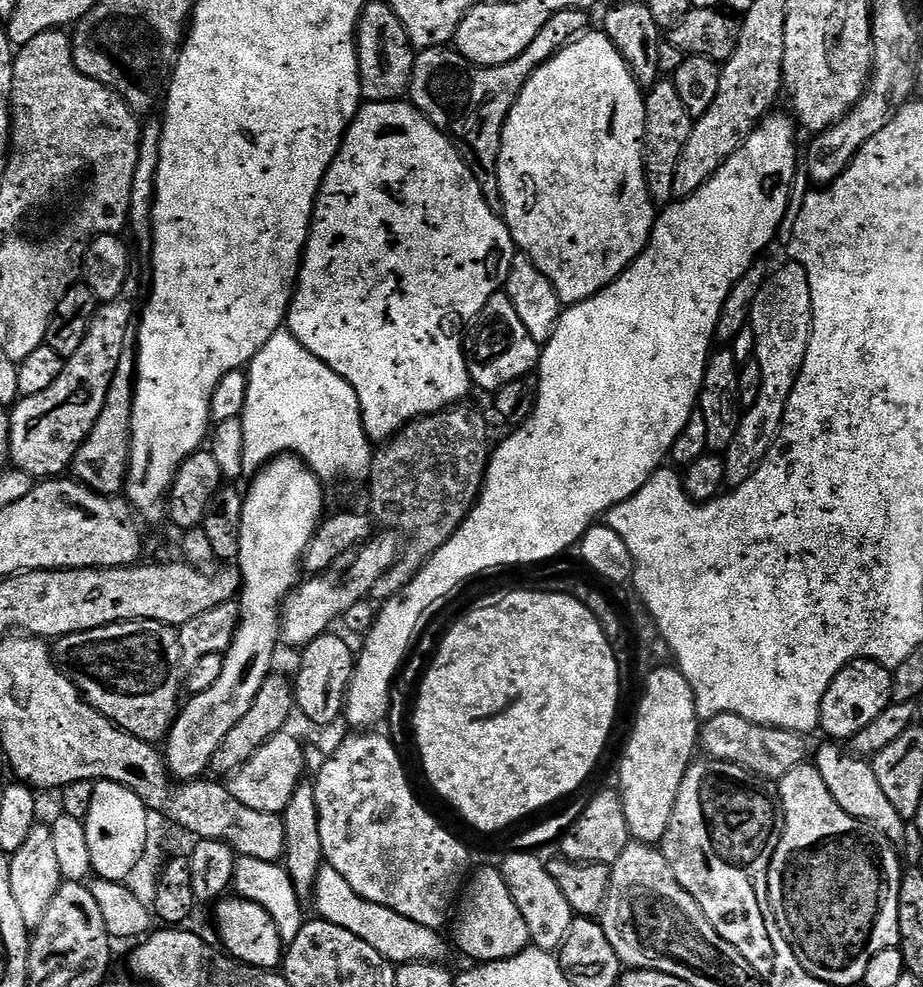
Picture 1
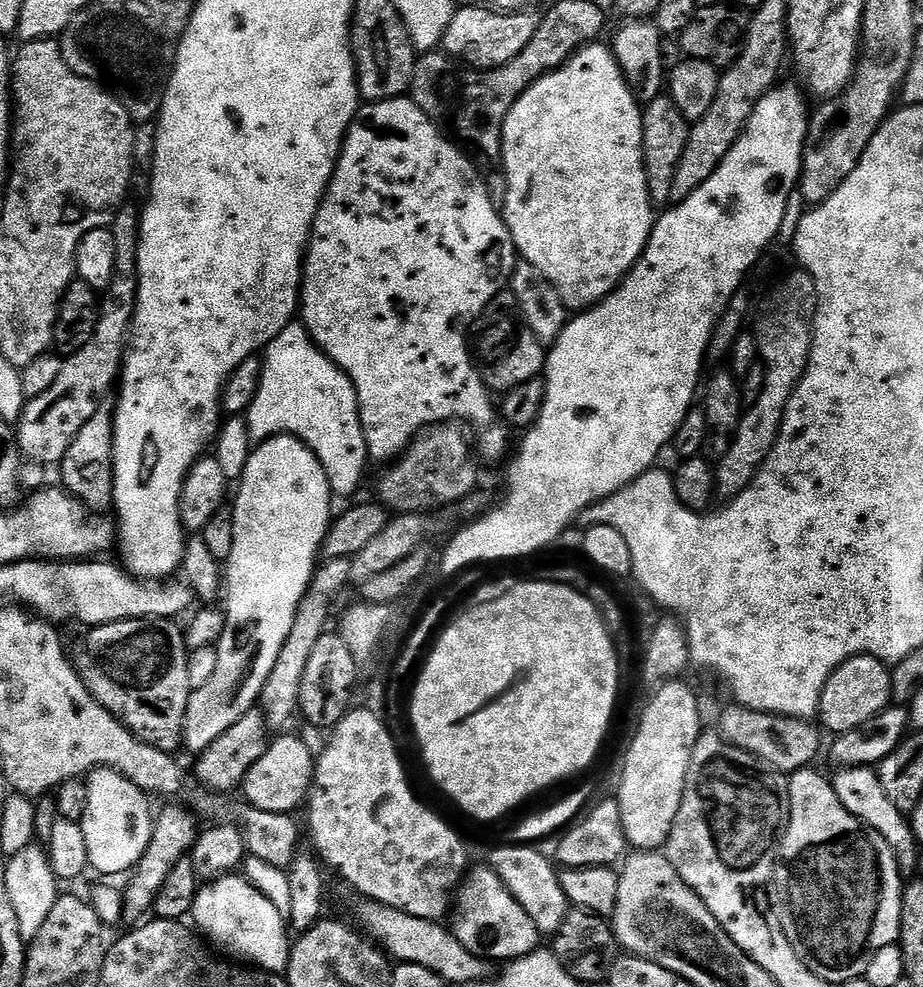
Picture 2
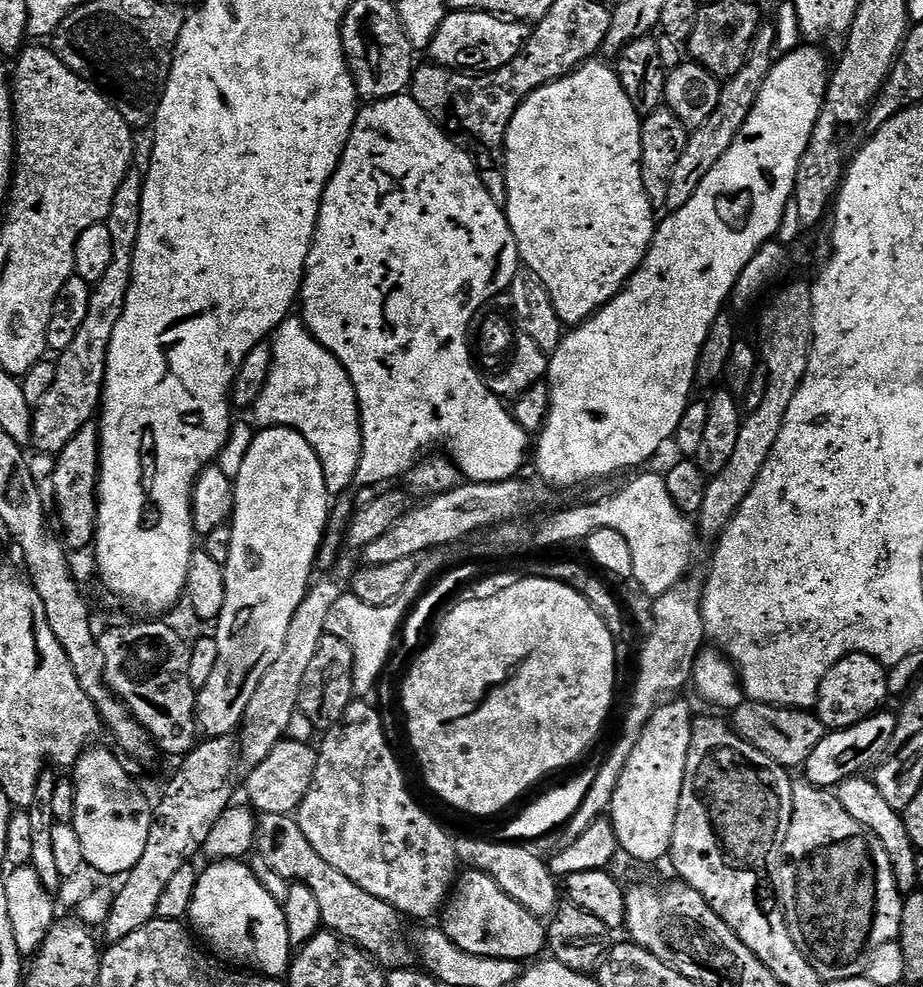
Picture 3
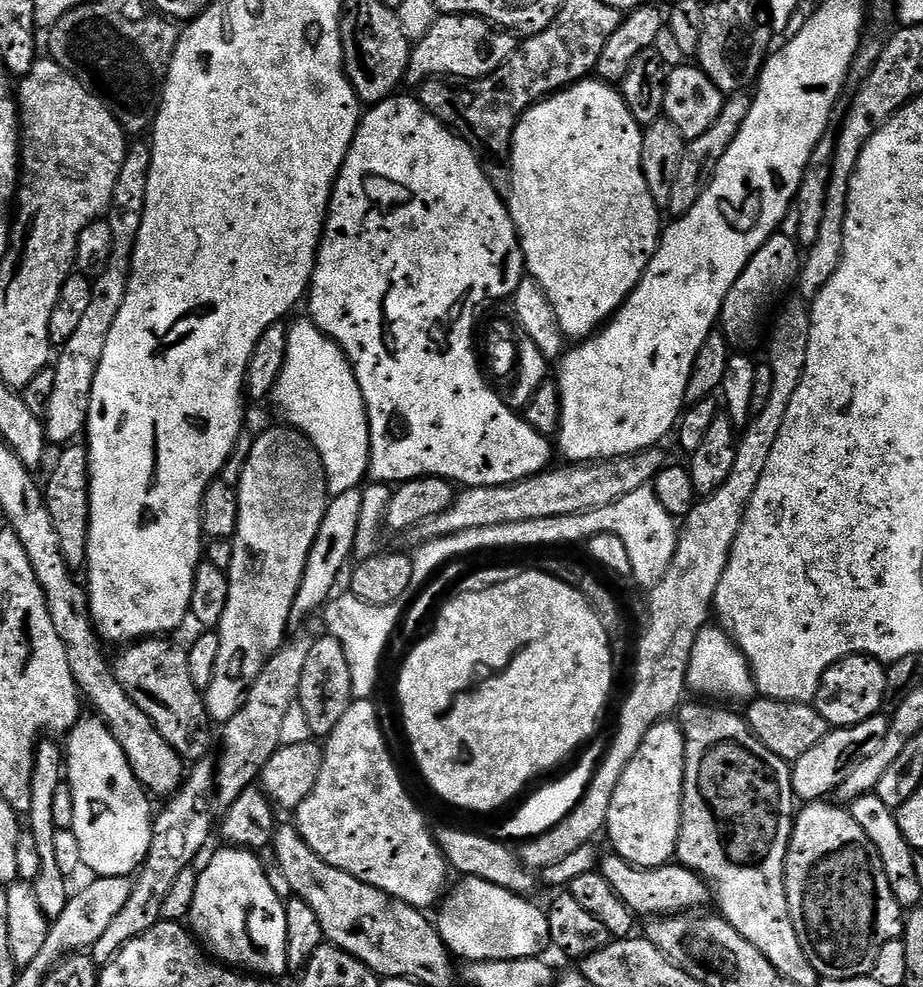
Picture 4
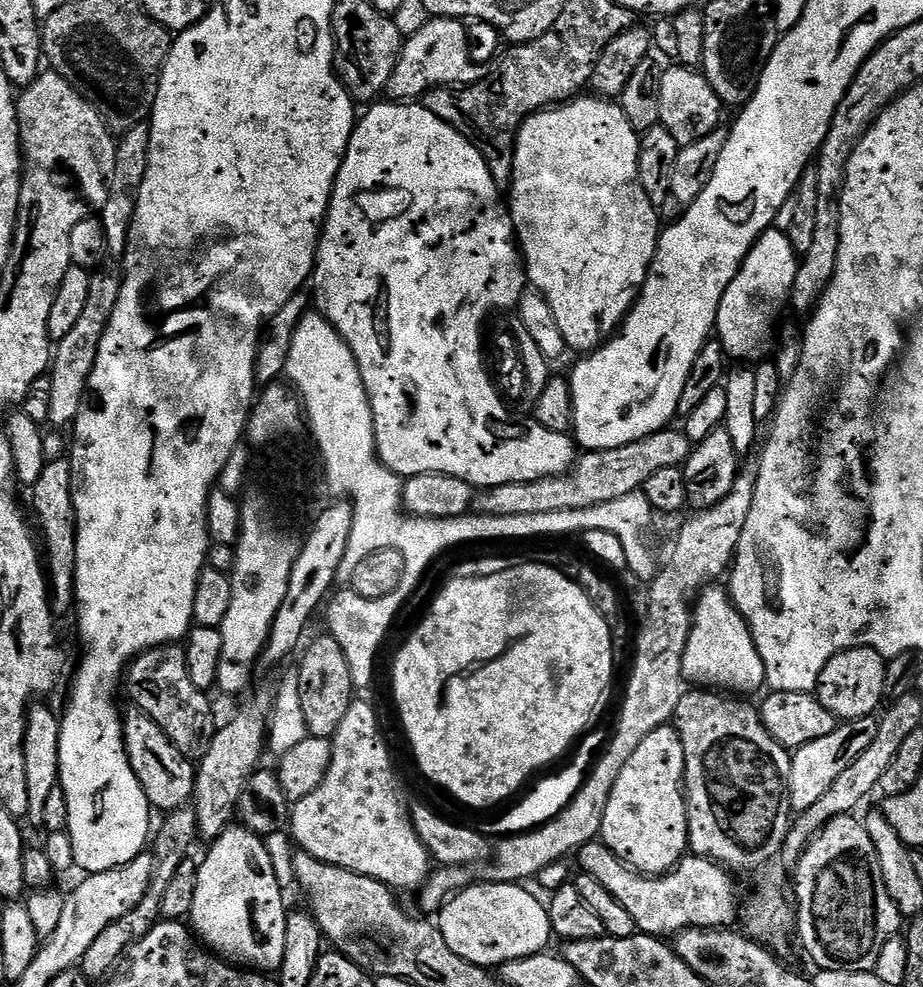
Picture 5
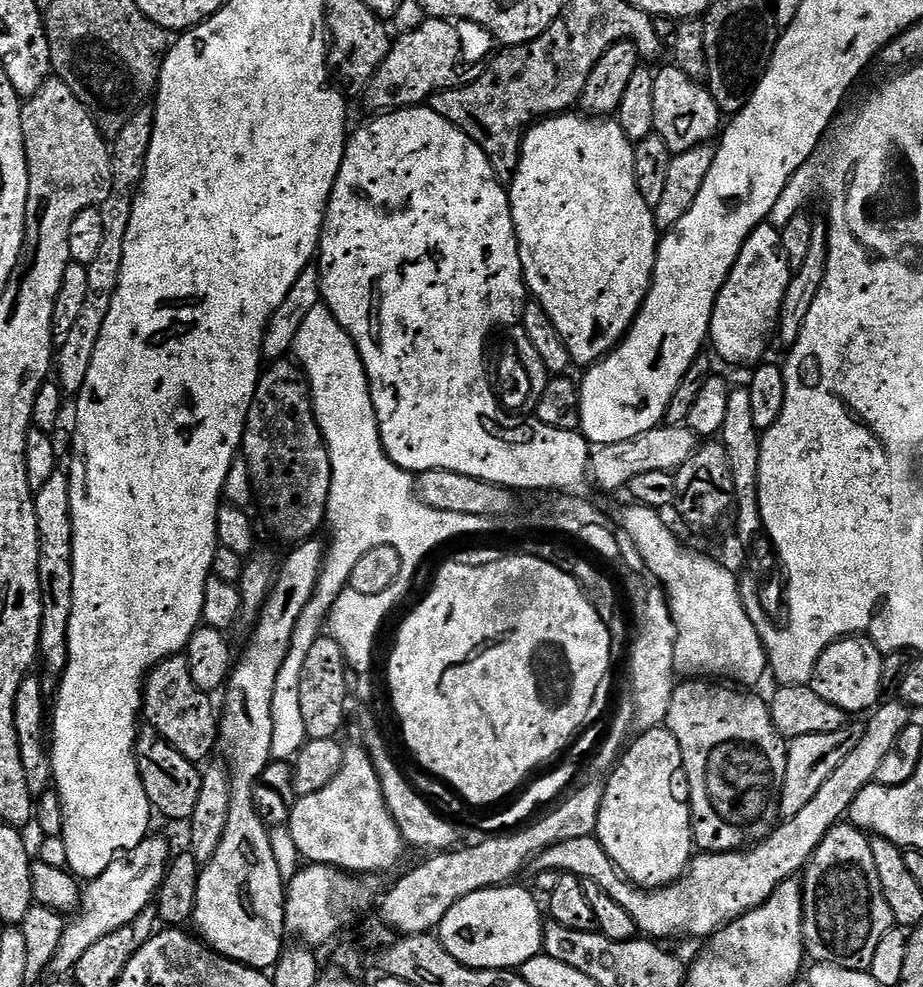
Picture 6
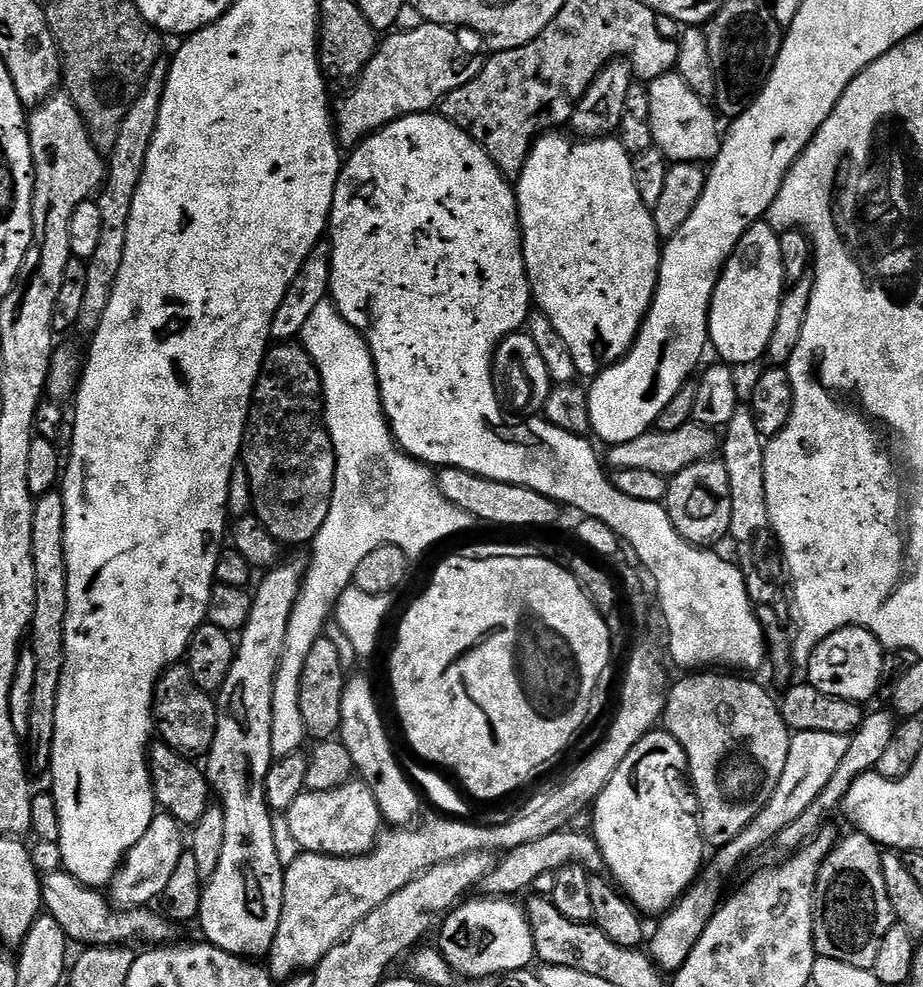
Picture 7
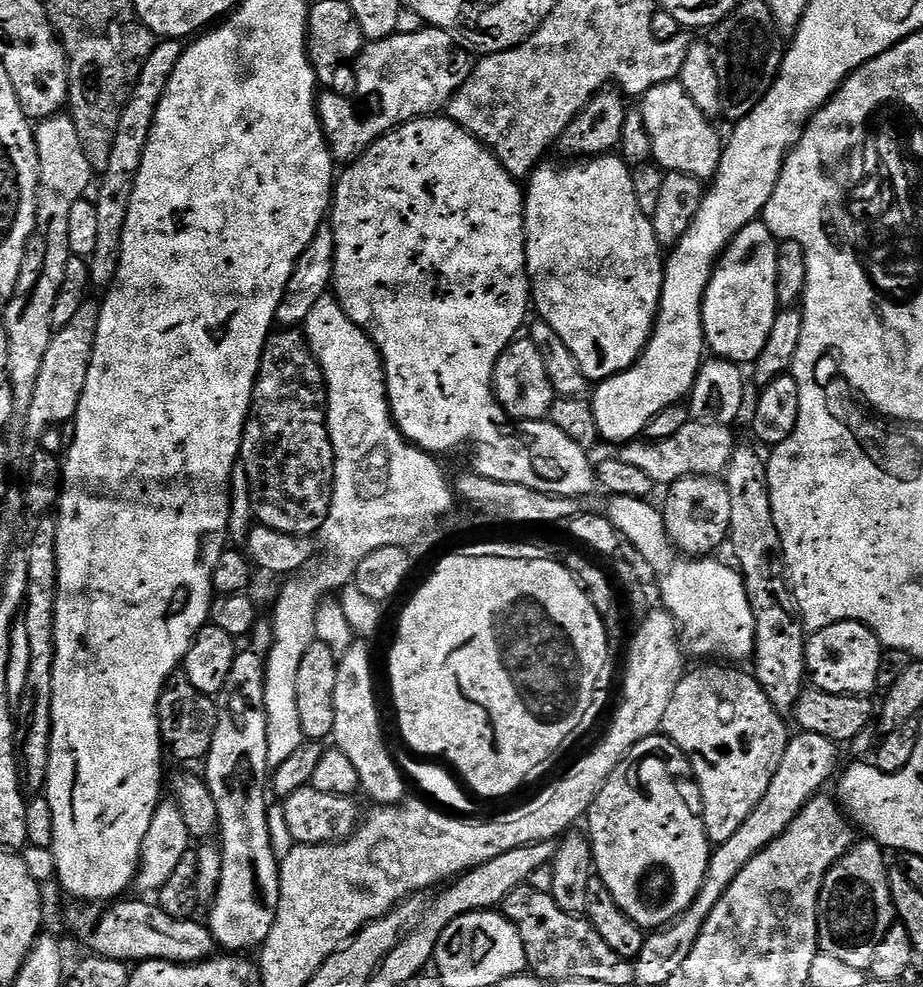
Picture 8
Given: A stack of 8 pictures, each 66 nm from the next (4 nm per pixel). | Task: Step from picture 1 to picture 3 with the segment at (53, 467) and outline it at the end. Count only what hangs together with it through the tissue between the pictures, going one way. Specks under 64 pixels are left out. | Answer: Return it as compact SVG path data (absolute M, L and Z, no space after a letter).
M129 170L114 194L114 206L106 221L110 234L114 237L114 262L106 270L102 282L94 285L90 298L90 310L86 313L86 322L78 330L78 338L70 342L66 351L59 353L55 361L57 377L50 387L50 392L42 398L32 414L32 444L36 452L62 450L82 426L93 423L104 394L104 379L108 369L108 351L110 338L114 338L114 326L124 313L126 294L132 281L132 255L138 242L138 226L142 226L142 190L145 173Z

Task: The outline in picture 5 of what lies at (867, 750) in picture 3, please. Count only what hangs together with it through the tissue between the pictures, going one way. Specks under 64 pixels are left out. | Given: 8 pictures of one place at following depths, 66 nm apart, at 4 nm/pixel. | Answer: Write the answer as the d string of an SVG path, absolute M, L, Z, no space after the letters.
M875 715L849 720L836 727L834 734L826 734L826 738L818 738L818 742L810 742L804 747L795 749L791 755L788 783L793 813L799 814L810 809L818 802L818 798L822 798L822 794L826 794L826 790L830 790L830 785L842 775L842 770L846 770L846 766L850 766L850 762L854 762L854 758L858 758L862 750L867 750L874 743L879 725L879 719Z

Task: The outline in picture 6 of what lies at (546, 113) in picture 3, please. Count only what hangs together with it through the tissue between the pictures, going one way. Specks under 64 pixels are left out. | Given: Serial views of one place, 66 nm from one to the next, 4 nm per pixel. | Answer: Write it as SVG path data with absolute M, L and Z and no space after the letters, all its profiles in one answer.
M561 114L532 125L524 136L524 144L520 147L520 165L508 188L508 201L512 207L512 221L516 227L516 241L520 247L524 283L527 284L531 299L550 314L550 322L554 322L554 330L562 334L562 342L566 342L566 350L570 350L573 365L591 366L603 360L609 352L616 349L617 344L628 334L629 328L636 320L644 299L652 285L652 275L656 265L658 247L658 229L656 213L646 206L646 198L638 190L638 182L634 178L634 144L626 138L622 126L612 118L589 118L583 114Z

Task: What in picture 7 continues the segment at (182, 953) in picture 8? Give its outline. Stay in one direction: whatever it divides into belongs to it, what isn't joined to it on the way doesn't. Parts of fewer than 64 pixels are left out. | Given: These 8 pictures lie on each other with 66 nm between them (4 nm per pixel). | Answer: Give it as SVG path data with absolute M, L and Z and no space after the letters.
M61 870L43 877L40 882L40 889L44 899L43 911L52 916L54 922L58 922L58 926L62 926L62 930L68 935L69 941L76 943L77 940L80 946L128 946L133 943L131 940L141 940L144 946L168 946L177 939L177 925L159 911L156 911L157 913L151 912L153 909L148 906L114 910L103 891L89 888L86 884L80 884L78 878L74 878L69 872Z

